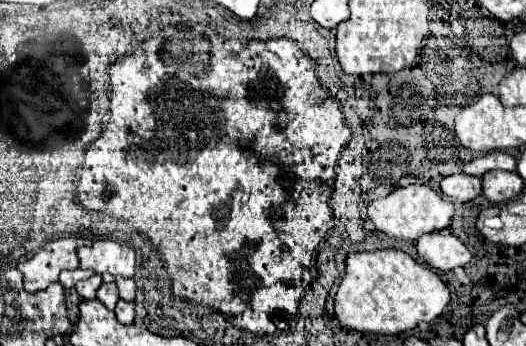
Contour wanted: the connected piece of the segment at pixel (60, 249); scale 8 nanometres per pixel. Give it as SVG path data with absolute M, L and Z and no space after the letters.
M59 238L47 242L35 256L19 262L17 268L23 274L23 286L27 292L37 292L57 282L61 270L75 270L79 266L77 248L81 238Z

